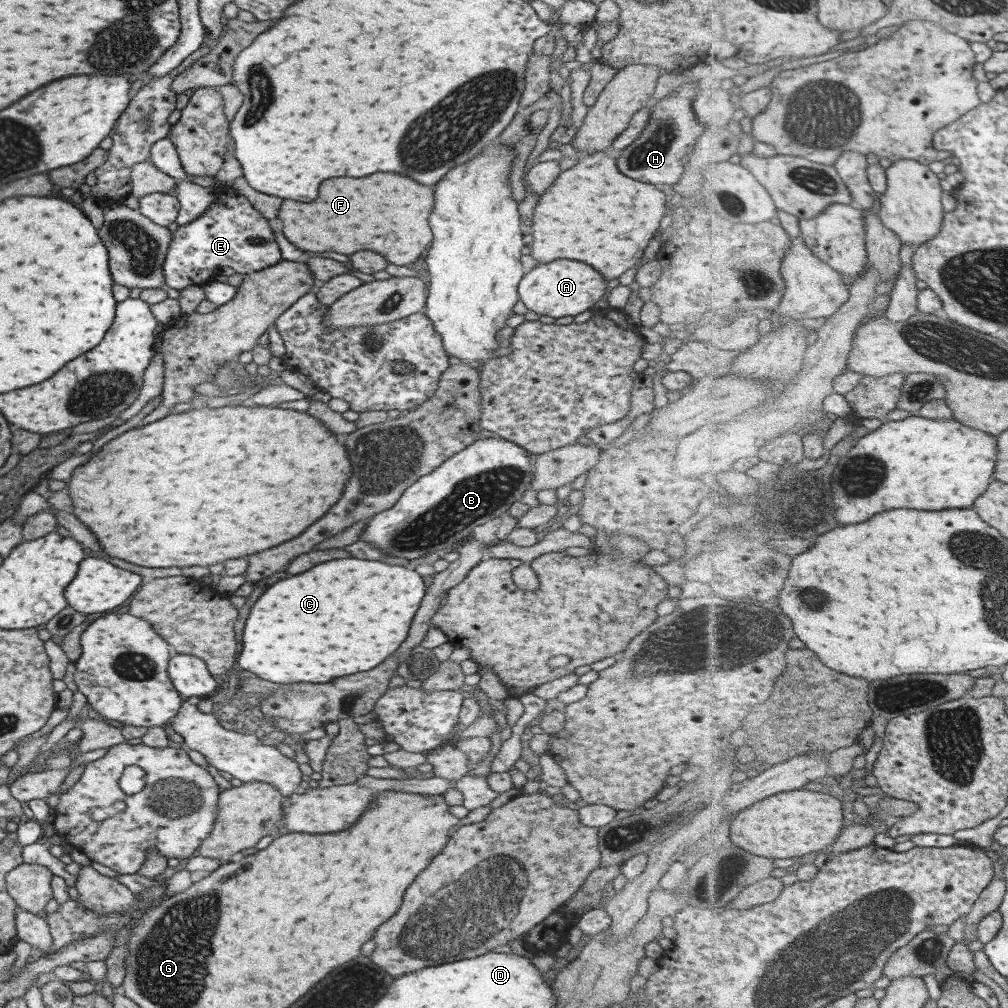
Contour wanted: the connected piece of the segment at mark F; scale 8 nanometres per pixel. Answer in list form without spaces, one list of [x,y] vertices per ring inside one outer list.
[[[379,172],[379,174],[375,174],[375,176],[365,176],[365,178],[359,178],[359,180],[355,180],[355,178],[331,178],[331,180],[325,180],[325,182],[321,184],[317,200],[313,200],[313,202],[309,202],[309,204],[285,200],[280,208],[281,212],[277,214],[276,218],[281,220],[281,226],[283,226],[283,228],[291,228],[291,230],[281,230],[281,234],[283,234],[291,244],[295,244],[299,250],[303,250],[303,252],[353,254],[353,252],[357,252],[357,250],[371,250],[371,252],[381,254],[387,262],[391,262],[391,264],[395,264],[395,266],[407,267],[408,264],[414,263],[413,260],[416,262],[422,259],[417,258],[417,256],[419,256],[419,254],[423,252],[423,248],[429,246],[429,242],[431,242],[431,232],[429,232],[429,226],[427,226],[427,216],[429,216],[431,210],[433,210],[433,190],[427,188],[427,186],[421,186],[421,184],[417,184],[417,182],[413,182],[413,180],[405,178],[405,176],[399,176],[399,174],[383,174],[383,172]]]

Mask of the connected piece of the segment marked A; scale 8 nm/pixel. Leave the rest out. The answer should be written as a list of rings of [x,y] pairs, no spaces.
[[[555,260],[549,264],[541,264],[525,272],[517,284],[517,298],[527,310],[554,319],[563,316],[574,317],[579,312],[592,308],[605,291],[607,288],[601,276],[587,264],[579,264],[575,260]]]

